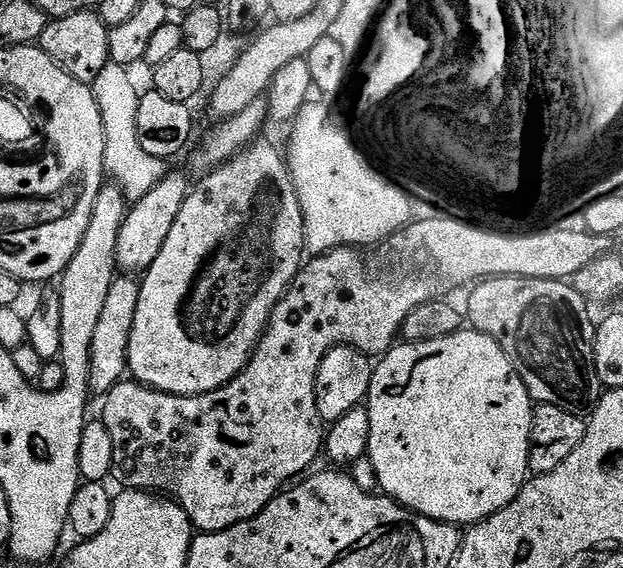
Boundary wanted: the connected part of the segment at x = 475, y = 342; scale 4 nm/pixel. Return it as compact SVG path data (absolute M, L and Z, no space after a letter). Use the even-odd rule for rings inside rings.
M459 330L444 338L436 338L432 342L399 343L377 361L374 377L370 383L370 394L364 401L364 407L368 410L370 419L366 451L376 472L379 489L391 500L401 504L403 508L409 508L411 512L419 512L422 516L445 524L473 526L482 520L487 520L492 514L504 510L504 506L508 506L516 499L527 482L530 472L528 450L535 405L531 401L524 382L515 374L514 368L508 362L504 350L500 350L500 346L492 338L488 338L488 334L473 330Z

